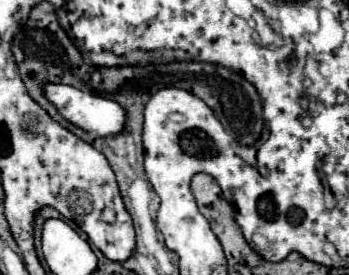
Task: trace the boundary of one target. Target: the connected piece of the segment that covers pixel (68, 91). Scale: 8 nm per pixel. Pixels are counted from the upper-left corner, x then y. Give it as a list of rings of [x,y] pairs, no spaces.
[[[47,84],[45,96],[47,96],[47,100],[51,100],[57,106],[57,110],[63,118],[67,118],[71,124],[75,124],[77,128],[81,128],[85,132],[97,132],[97,136],[105,138],[105,136],[117,136],[125,130],[127,110],[123,106],[119,106],[115,100],[101,98],[93,92],[83,92],[73,86],[67,86],[67,84]]]

